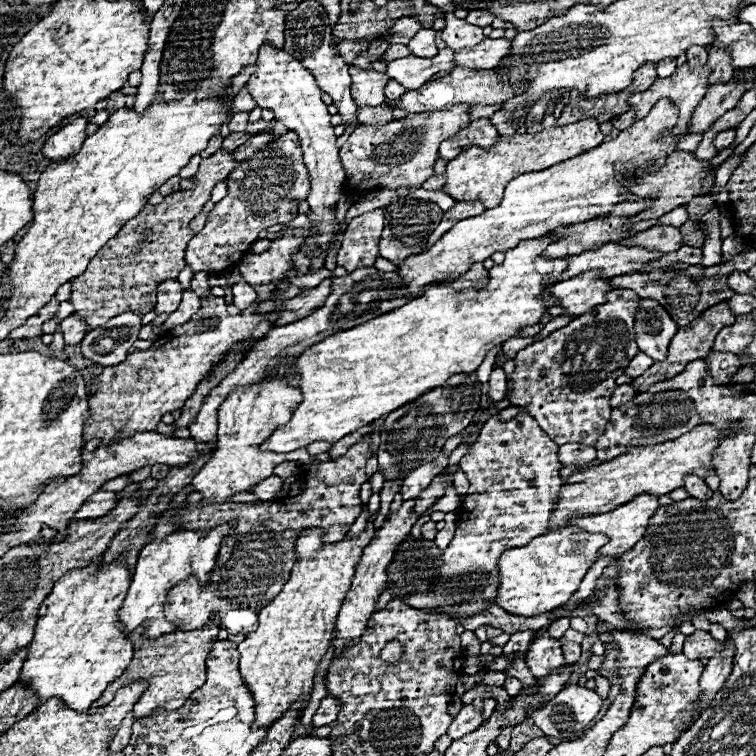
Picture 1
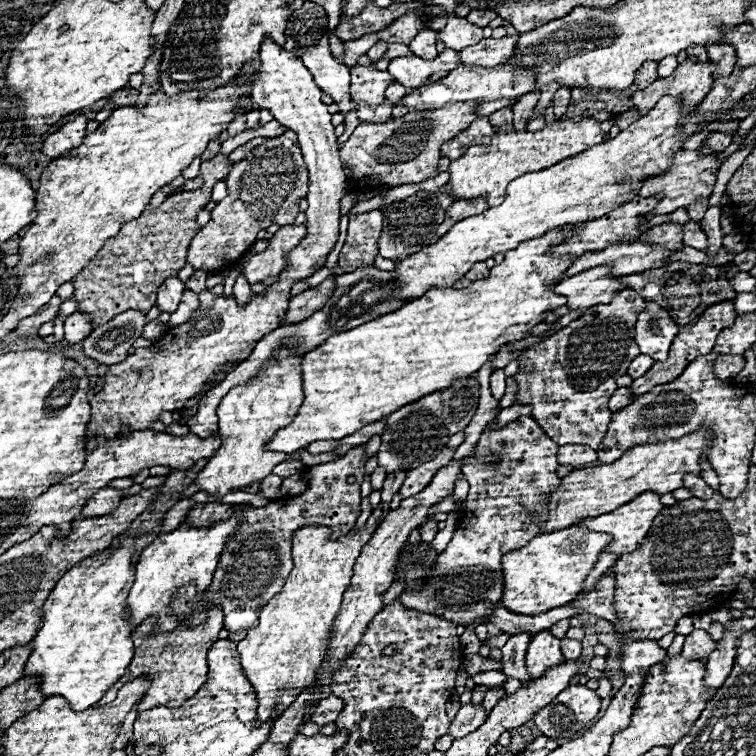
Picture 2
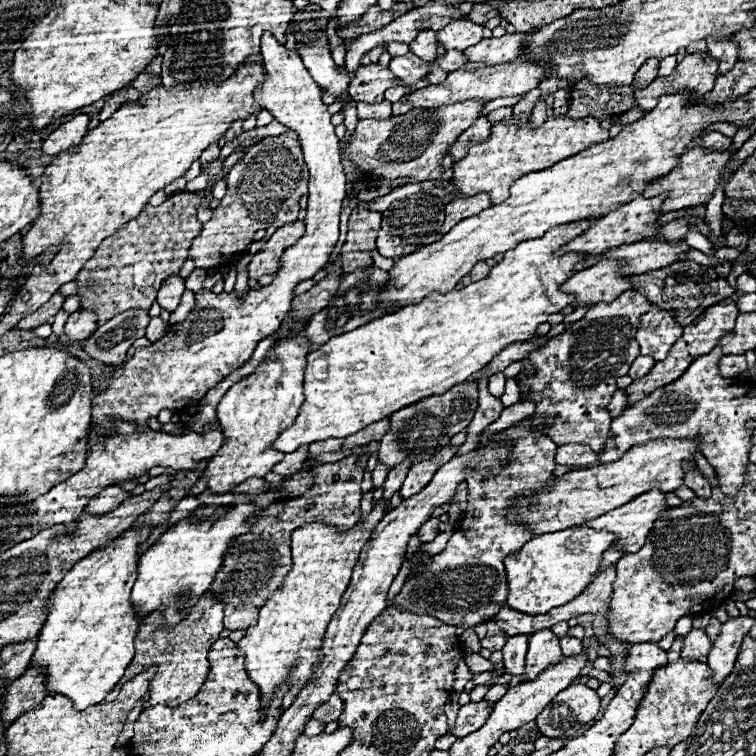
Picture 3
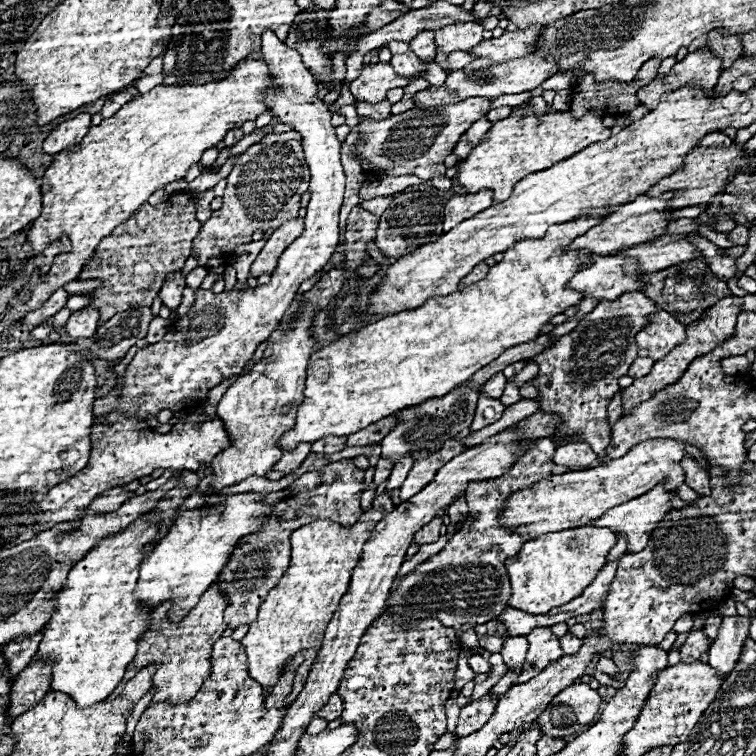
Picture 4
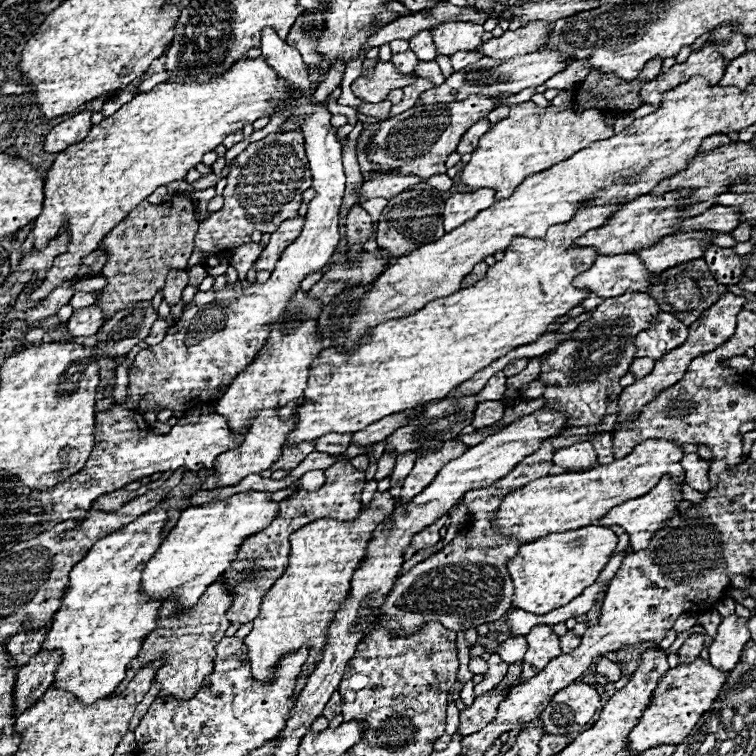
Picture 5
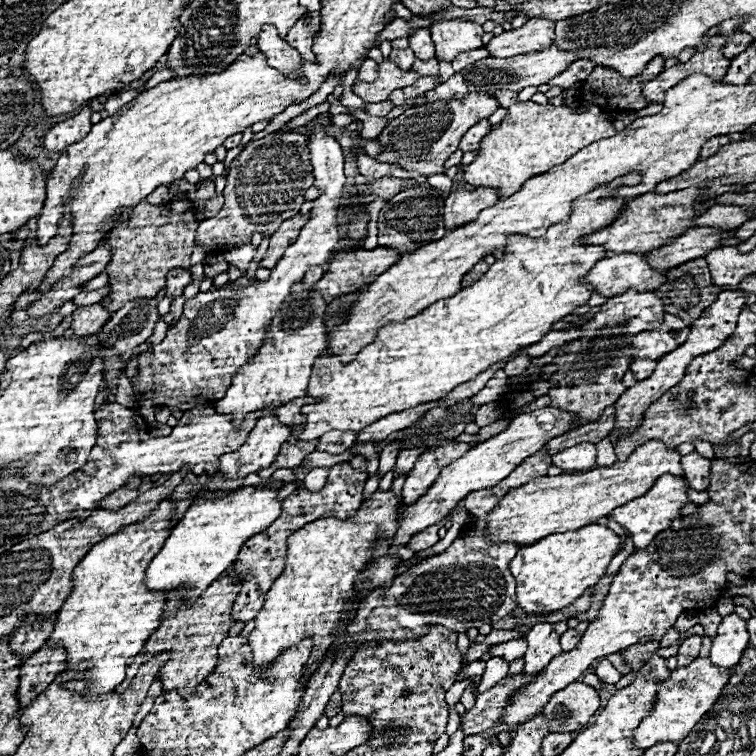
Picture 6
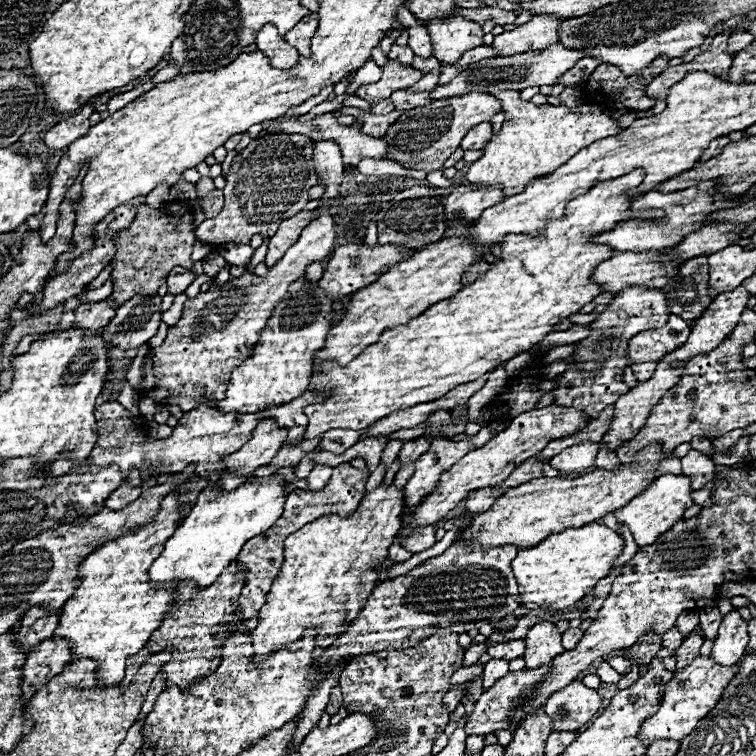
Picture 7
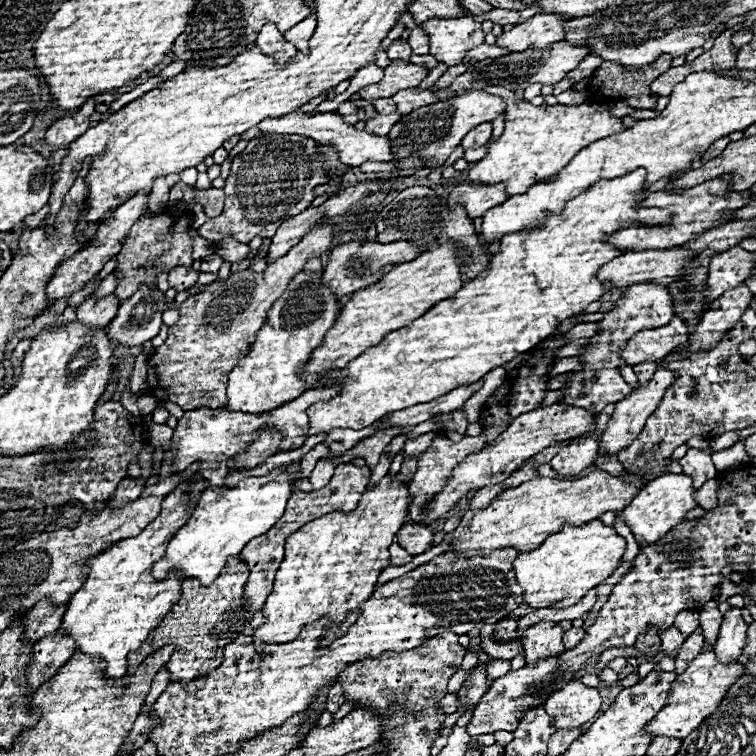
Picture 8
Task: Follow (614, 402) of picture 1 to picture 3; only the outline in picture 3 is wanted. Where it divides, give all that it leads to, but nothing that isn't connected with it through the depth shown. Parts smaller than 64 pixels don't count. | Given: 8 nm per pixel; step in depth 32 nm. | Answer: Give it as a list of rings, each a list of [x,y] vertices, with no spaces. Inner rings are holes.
[[[618,389],[612,396],[608,404],[608,410],[611,418],[616,418],[624,410],[627,402],[626,396],[624,395],[626,395],[625,389]]]

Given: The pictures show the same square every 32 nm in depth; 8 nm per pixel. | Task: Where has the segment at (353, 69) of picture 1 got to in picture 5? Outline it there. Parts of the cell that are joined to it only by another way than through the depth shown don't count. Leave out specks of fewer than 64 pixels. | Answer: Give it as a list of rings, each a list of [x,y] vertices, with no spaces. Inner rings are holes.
[[[378,62],[376,68],[374,68],[374,74],[372,78],[358,78],[354,84],[352,84],[352,92],[362,98],[364,102],[382,102],[386,100],[386,96],[390,94],[390,90],[394,88],[404,88],[404,86],[410,86],[414,84],[416,80],[416,74],[402,74],[394,68],[392,62]]]

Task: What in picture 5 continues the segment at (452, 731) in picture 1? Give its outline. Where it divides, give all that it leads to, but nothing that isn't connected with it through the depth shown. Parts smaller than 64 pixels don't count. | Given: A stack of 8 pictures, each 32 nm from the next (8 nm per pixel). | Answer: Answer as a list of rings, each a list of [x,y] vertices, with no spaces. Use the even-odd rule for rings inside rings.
[[[516,678],[514,682],[510,682],[510,686],[506,690],[490,690],[482,696],[478,696],[474,700],[474,704],[470,708],[466,708],[462,714],[460,714],[460,734],[462,736],[468,736],[468,734],[474,734],[474,732],[480,732],[482,728],[486,728],[486,724],[490,724],[490,720],[494,720],[496,712],[498,712],[498,706],[500,702],[506,698],[508,690],[522,684],[520,678]]]

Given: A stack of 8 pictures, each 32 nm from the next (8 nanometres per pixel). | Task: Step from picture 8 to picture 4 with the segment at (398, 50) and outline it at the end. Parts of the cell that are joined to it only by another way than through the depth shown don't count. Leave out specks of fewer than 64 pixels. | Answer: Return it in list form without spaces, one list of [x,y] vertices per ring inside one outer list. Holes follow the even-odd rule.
[[[410,50],[406,54],[394,54],[392,60],[390,60],[390,64],[404,78],[416,80],[420,76],[422,60],[418,60],[418,56],[414,56],[414,52],[410,52]]]

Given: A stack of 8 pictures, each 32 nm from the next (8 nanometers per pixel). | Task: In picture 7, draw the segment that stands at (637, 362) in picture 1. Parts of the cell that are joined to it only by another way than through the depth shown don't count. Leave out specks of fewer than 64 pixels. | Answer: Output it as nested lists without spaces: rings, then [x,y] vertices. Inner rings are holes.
[[[656,362],[632,364],[632,370],[634,370],[634,376],[638,378],[638,382],[642,382],[642,380],[650,380],[650,376],[654,374],[654,368],[656,368]]]

